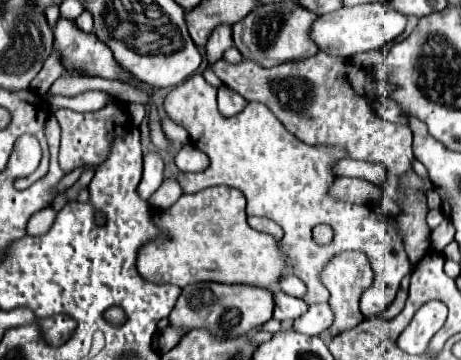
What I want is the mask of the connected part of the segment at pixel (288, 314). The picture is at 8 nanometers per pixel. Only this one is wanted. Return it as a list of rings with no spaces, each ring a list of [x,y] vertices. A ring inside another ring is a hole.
[[[271,287],[269,289],[273,293],[275,299],[275,309],[273,309],[273,319],[277,321],[293,321],[297,317],[301,317],[307,311],[307,303],[303,303],[303,299],[285,295],[281,289]]]

